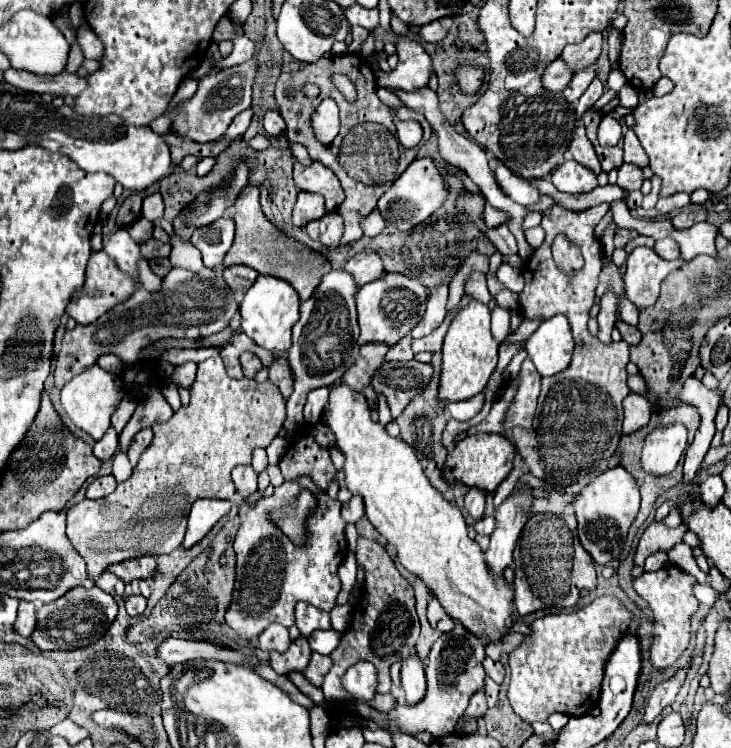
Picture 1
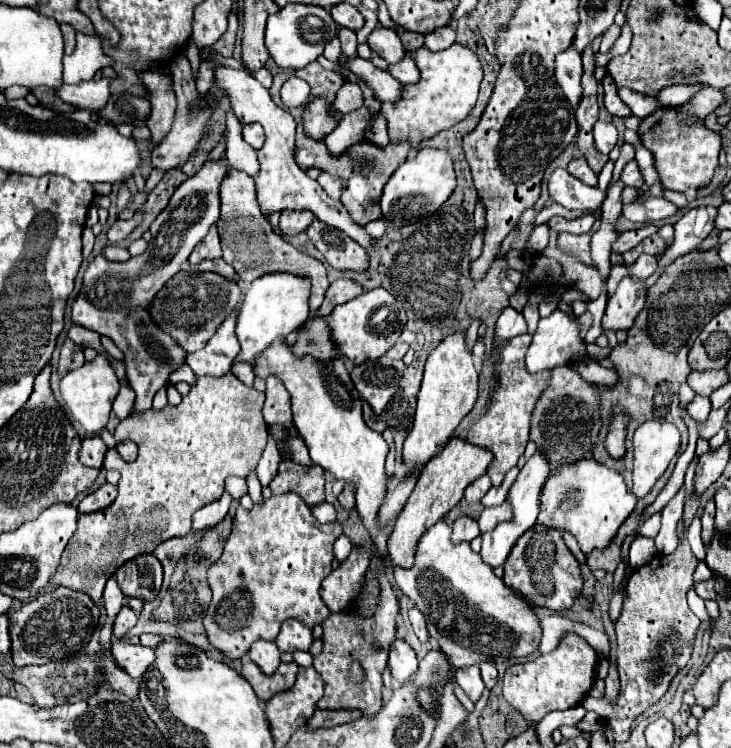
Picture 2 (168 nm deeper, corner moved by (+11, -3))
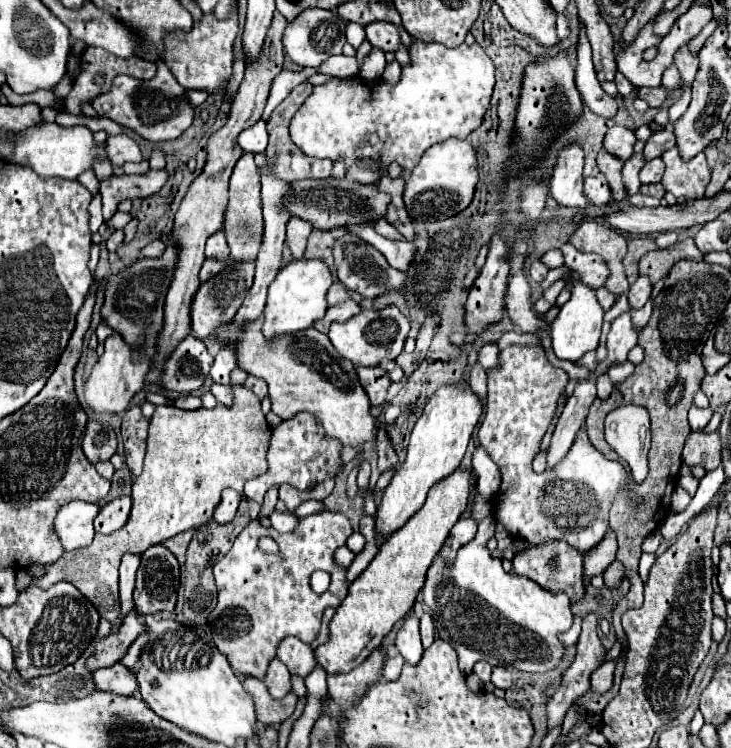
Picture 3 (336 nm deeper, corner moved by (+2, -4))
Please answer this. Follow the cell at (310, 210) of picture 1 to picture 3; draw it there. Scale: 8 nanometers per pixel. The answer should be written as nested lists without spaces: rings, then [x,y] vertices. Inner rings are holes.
[[[289,219],[289,223],[287,223],[287,245],[289,245],[293,259],[303,257],[305,243],[307,243],[311,229],[313,229],[313,225],[303,221],[303,219]]]

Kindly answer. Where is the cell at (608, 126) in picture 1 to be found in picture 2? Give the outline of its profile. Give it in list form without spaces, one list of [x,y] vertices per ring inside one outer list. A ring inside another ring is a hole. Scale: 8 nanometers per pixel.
[[[598,120],[594,124],[594,146],[598,152],[608,154],[616,146],[616,140],[618,140],[618,130],[612,122],[600,122]]]

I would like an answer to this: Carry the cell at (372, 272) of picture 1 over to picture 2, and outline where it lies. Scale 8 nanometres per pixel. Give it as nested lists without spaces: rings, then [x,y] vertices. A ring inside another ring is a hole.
[[[338,278],[338,280],[334,280],[328,286],[328,290],[326,290],[326,298],[324,298],[322,306],[320,306],[320,314],[328,316],[334,306],[338,306],[344,300],[352,300],[354,296],[358,296],[362,292],[364,292],[364,288],[358,282],[350,280],[350,278]]]

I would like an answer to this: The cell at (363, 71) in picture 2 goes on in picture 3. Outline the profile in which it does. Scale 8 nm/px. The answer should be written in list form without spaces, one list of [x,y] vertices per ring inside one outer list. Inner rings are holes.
[[[337,55],[337,57],[329,57],[325,63],[321,63],[317,67],[317,73],[323,75],[331,75],[337,79],[349,79],[355,77],[359,73],[359,63],[355,57],[345,57],[345,55]]]

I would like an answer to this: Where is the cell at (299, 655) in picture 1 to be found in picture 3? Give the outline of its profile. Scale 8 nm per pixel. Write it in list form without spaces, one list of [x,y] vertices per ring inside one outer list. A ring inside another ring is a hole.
[[[247,677],[247,679],[243,681],[243,687],[245,687],[245,691],[253,697],[255,711],[257,711],[257,721],[259,721],[263,727],[279,725],[281,721],[285,721],[287,717],[293,715],[295,705],[297,705],[295,693],[289,693],[289,695],[283,697],[283,699],[273,699],[273,697],[269,695],[265,683],[263,683],[261,679],[253,679],[253,677]]]

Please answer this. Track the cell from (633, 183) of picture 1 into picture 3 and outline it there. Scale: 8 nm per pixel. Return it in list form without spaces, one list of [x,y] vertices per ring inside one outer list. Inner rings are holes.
[[[657,157],[657,159],[651,159],[645,163],[639,177],[641,177],[641,183],[659,183],[663,173],[665,173],[665,163]]]

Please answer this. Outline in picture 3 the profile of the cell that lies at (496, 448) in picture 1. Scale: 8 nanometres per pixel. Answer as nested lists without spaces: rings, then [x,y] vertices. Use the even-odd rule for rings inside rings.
[[[461,469],[437,483],[433,491],[429,491],[421,511],[417,511],[409,523],[405,523],[397,533],[391,535],[391,539],[385,541],[385,545],[379,547],[379,553],[371,565],[355,579],[355,583],[351,583],[345,601],[339,605],[329,623],[327,643],[315,649],[317,665],[321,665],[329,675],[345,673],[361,665],[375,649],[381,647],[393,625],[411,611],[415,597],[425,583],[427,569],[441,551],[451,527],[467,509],[469,491],[473,487],[475,477]]]

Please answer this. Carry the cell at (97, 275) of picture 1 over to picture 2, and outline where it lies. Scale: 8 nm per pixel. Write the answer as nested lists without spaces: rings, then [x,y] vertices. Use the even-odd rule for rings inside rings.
[[[206,160],[204,168],[188,178],[170,198],[168,206],[152,222],[152,240],[148,250],[128,262],[110,262],[98,254],[86,268],[82,290],[72,300],[72,322],[114,340],[124,352],[128,384],[136,392],[132,414],[152,410],[154,394],[168,384],[168,374],[184,364],[186,352],[162,330],[156,330],[148,314],[148,304],[156,292],[188,262],[192,248],[208,234],[208,228],[220,218],[220,182],[230,172],[228,160]]]

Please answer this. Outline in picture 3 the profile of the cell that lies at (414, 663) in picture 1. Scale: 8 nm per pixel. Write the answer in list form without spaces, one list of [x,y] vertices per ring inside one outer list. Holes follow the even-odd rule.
[[[411,611],[403,619],[395,645],[407,663],[417,663],[421,659],[423,645],[421,645],[421,635],[419,635],[419,617],[415,615],[415,611]]]

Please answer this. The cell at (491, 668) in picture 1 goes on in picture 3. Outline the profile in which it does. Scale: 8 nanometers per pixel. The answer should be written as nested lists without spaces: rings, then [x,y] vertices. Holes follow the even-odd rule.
[[[495,667],[493,675],[491,675],[491,681],[493,681],[495,687],[509,689],[511,687],[511,671],[507,667]]]

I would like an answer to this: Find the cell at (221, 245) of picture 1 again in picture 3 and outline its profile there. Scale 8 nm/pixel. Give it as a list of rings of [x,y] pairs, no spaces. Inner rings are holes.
[[[217,231],[215,235],[211,235],[207,239],[205,257],[207,259],[217,259],[217,261],[227,261],[229,259],[229,247],[227,247],[227,241],[225,241],[223,231]]]

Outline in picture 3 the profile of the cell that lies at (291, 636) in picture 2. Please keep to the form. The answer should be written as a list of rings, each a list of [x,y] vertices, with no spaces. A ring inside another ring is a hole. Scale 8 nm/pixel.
[[[285,637],[277,647],[277,659],[285,663],[289,673],[307,677],[315,669],[313,649],[297,637]]]

